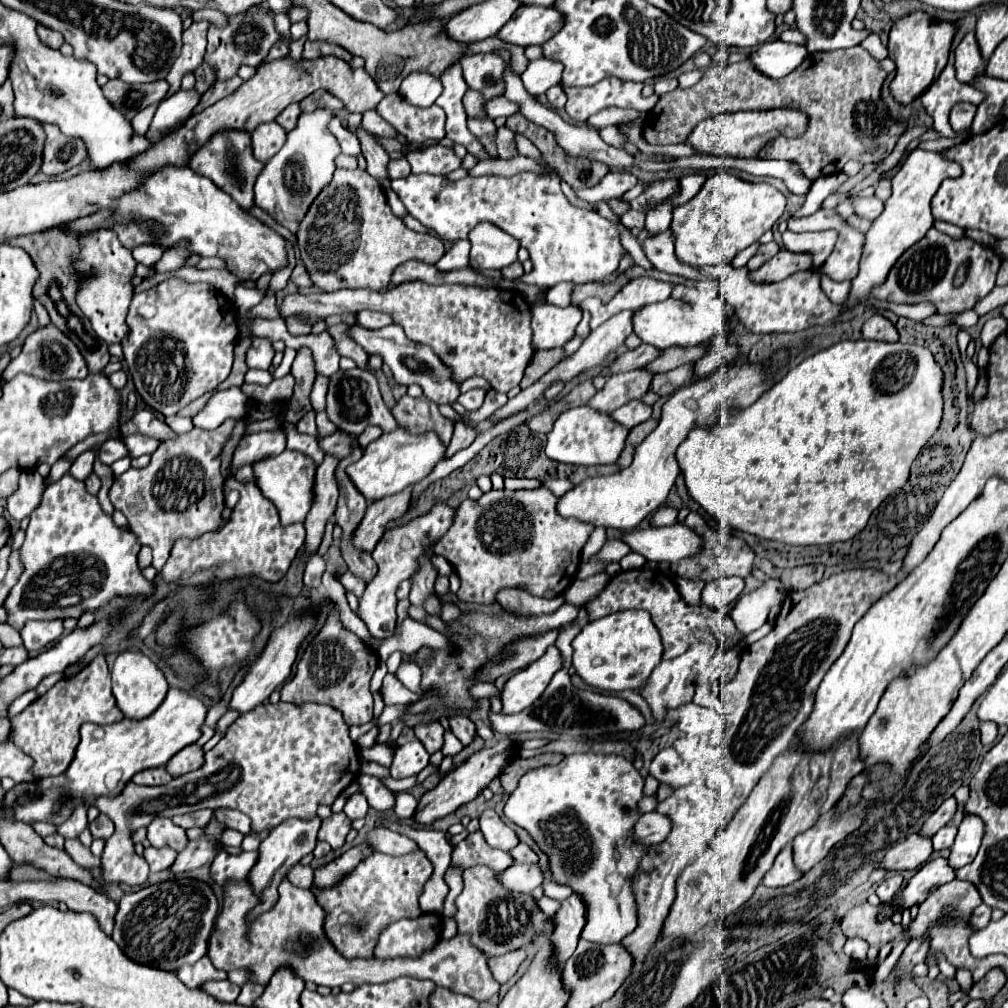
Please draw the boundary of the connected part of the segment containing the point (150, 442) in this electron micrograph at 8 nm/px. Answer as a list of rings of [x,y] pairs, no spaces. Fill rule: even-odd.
[[[131,435],[124,439],[124,443],[129,450],[129,456],[117,460],[111,465],[113,478],[118,478],[123,472],[127,471],[131,466],[131,461],[134,458],[140,457],[145,454],[153,454],[161,443],[159,440],[149,438],[143,435]],[[114,467],[123,467],[116,469]]]

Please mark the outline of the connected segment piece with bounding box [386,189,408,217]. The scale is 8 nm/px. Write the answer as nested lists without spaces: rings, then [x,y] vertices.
[[[389,189],[386,191],[386,198],[392,212],[395,215],[404,217],[408,214],[405,206],[402,204],[401,200],[393,190]]]

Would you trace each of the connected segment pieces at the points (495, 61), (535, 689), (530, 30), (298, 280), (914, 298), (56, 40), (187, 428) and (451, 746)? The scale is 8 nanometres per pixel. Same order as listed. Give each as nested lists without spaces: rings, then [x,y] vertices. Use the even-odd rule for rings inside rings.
[[[471,54],[461,58],[463,78],[471,90],[481,92],[487,100],[501,96],[505,90],[503,82],[503,60],[497,54]]]
[[[549,646],[539,660],[535,660],[533,664],[519,670],[507,680],[501,692],[501,702],[503,702],[501,712],[517,714],[527,706],[531,706],[545,692],[549,680],[559,668],[561,668],[561,654],[555,646]]]
[[[521,6],[499,30],[497,38],[513,46],[539,46],[563,28],[563,16],[555,8]]]
[[[297,260],[297,266],[293,268],[291,280],[293,280],[293,282],[299,286],[299,288],[303,288],[303,286],[311,286],[309,274],[307,274],[307,270],[305,270],[305,266],[303,266],[303,262],[301,262],[301,260]]]
[[[931,228],[927,232],[927,238],[923,238],[923,242],[917,242],[915,246],[911,246],[911,250],[907,250],[899,258],[899,262],[891,268],[885,284],[873,288],[873,298],[899,304],[927,302],[937,308],[937,314],[971,310],[981,298],[985,298],[993,290],[999,262],[1001,258],[995,254],[993,248],[987,248],[971,238],[953,240],[943,232]],[[963,262],[967,262],[967,278],[963,286],[953,286],[955,274]]]
[[[37,26],[37,34],[39,34],[39,38],[45,42],[45,44],[49,44],[49,46],[53,46],[53,48],[61,48],[65,42],[63,42],[63,34],[59,34],[59,32],[55,32],[55,30],[47,30],[47,26]]]
[[[169,416],[165,418],[165,422],[169,424],[169,428],[175,434],[187,434],[193,430],[193,418],[183,418],[183,416]]]
[[[447,728],[445,730],[445,736],[443,736],[443,756],[455,756],[461,748],[463,748],[463,744],[461,744],[461,740],[451,732],[451,728]]]

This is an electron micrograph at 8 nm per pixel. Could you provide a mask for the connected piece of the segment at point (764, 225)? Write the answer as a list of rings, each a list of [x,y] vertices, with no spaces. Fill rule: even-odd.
[[[717,172],[705,180],[701,190],[689,202],[673,208],[671,232],[673,232],[673,240],[675,240],[675,254],[677,254],[679,262],[693,266],[693,268],[701,268],[701,266],[709,266],[709,264],[713,264],[713,266],[727,264],[733,260],[733,256],[737,252],[741,252],[749,244],[757,242],[767,230],[771,230],[775,226],[775,222],[779,220],[779,216],[783,214],[783,210],[785,210],[785,196],[775,186],[771,186],[767,182],[759,182],[759,184],[747,182],[729,172]]]

